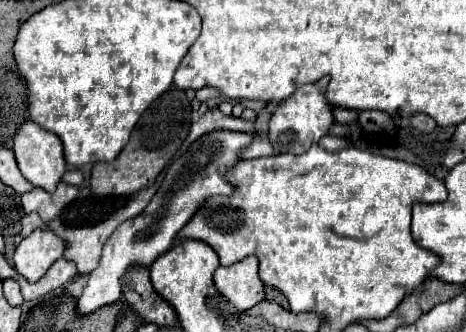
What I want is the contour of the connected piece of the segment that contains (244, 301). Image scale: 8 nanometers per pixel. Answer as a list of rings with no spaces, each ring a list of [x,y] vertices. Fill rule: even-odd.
[[[246,257],[226,267],[220,265],[214,273],[214,285],[224,301],[238,311],[246,311],[264,299],[256,257]]]

